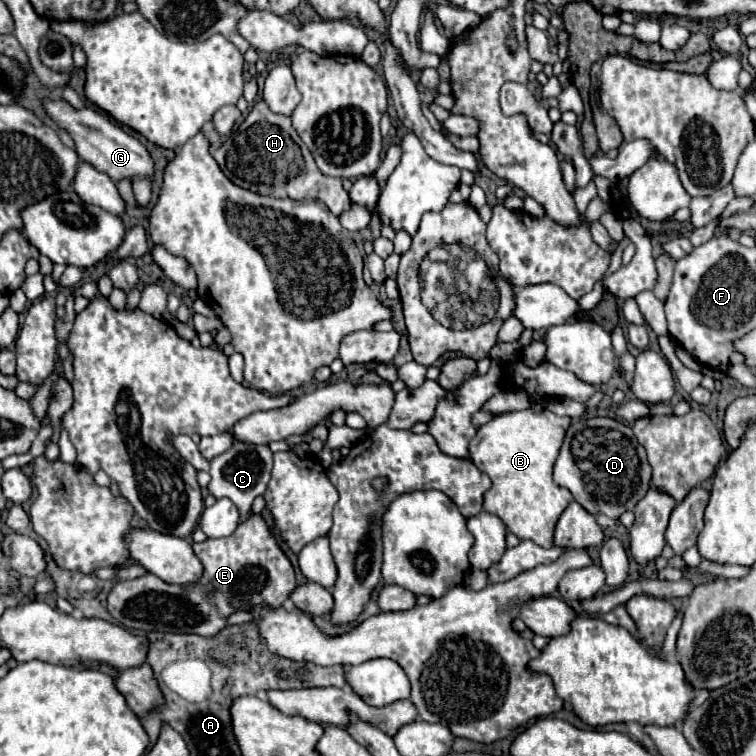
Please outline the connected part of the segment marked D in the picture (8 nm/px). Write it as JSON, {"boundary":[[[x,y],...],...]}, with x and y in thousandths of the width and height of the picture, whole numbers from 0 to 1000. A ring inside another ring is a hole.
{"boundary":[[[811,553],[758,556],[734,611],[731,635],[755,648],[758,659],[779,680],[795,677],[819,688],[821,680],[837,675],[861,646],[861,614],[856,614],[856,598],[845,582],[840,582],[832,563]]]}

